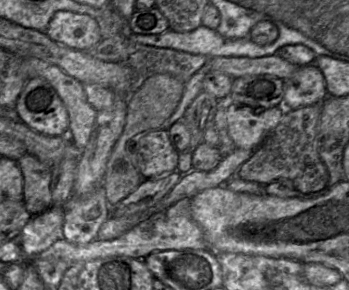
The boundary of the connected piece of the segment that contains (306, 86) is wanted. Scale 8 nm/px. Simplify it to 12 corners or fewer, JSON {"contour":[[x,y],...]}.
{"contour":[[314,63],[284,80],[286,110],[322,103],[324,76]]}

